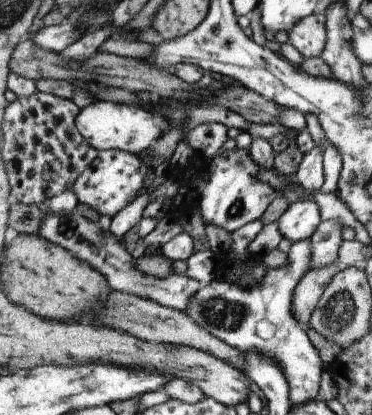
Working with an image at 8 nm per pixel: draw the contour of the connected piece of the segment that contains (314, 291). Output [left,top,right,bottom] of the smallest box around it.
[292,260,342,328]

